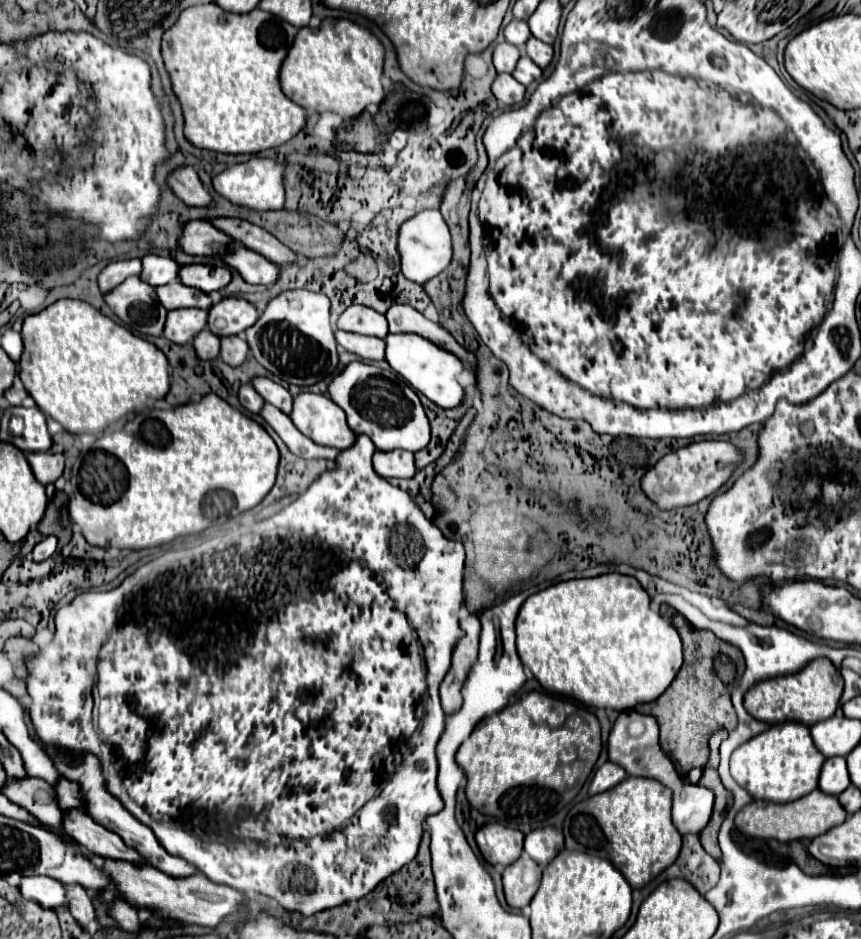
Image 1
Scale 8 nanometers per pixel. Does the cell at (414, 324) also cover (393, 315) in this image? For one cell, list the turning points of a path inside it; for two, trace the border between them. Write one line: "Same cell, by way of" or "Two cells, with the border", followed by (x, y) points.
Same cell, by way of (404, 311)

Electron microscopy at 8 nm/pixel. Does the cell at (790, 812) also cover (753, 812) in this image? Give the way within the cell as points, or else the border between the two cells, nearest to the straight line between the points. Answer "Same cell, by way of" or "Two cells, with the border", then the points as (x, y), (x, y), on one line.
Same cell, by way of (772, 818)

